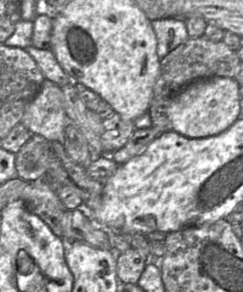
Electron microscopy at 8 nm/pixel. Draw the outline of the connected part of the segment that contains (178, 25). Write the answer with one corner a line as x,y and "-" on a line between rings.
162,18
151,21
157,38
157,55
163,59
189,38
184,18

